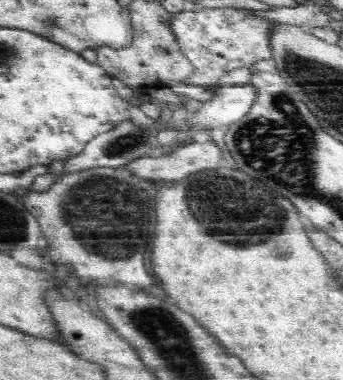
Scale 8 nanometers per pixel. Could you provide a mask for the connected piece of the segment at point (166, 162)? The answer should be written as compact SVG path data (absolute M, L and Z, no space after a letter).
M213 141L185 143L172 153L156 158L139 157L125 164L125 169L141 180L164 180L169 183L205 169L216 169L225 159Z

